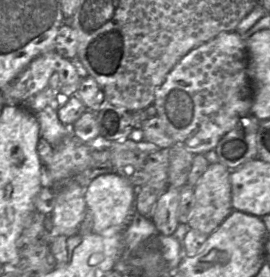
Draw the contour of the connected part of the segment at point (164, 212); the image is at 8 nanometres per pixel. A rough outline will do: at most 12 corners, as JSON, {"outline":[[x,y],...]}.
{"outline":[[167,186],[158,198],[151,221],[165,236],[174,234],[180,189]]}

